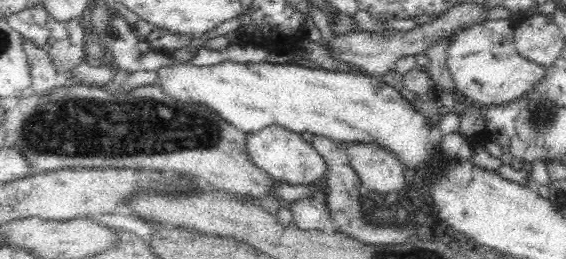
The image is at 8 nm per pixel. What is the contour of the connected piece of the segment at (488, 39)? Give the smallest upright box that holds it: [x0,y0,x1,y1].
[446,19,546,106]

